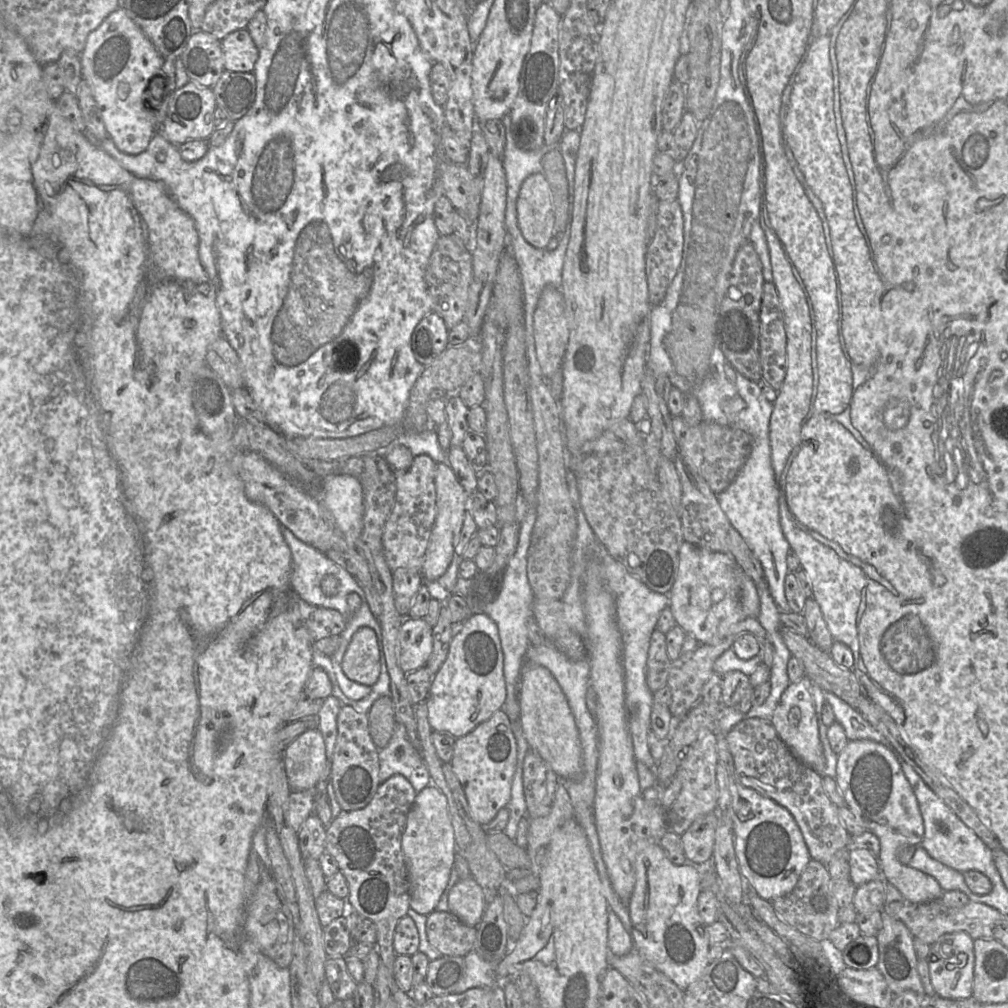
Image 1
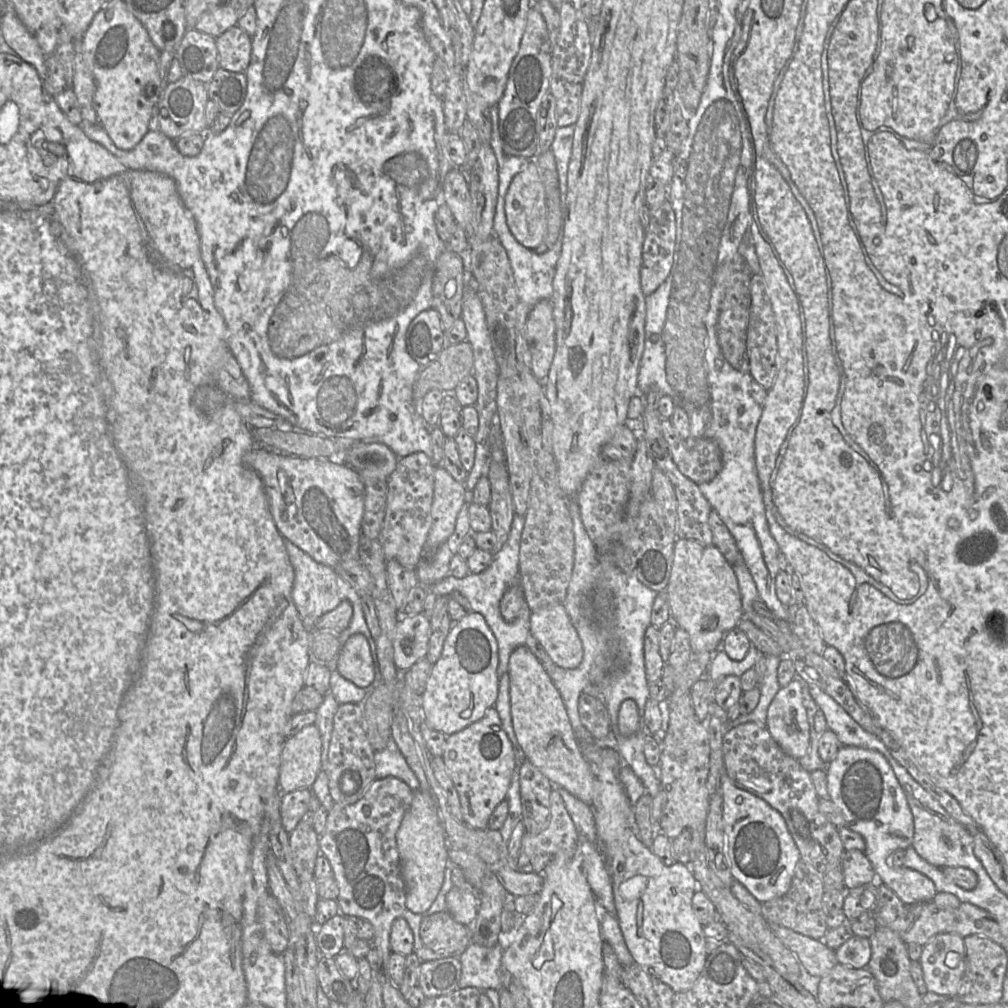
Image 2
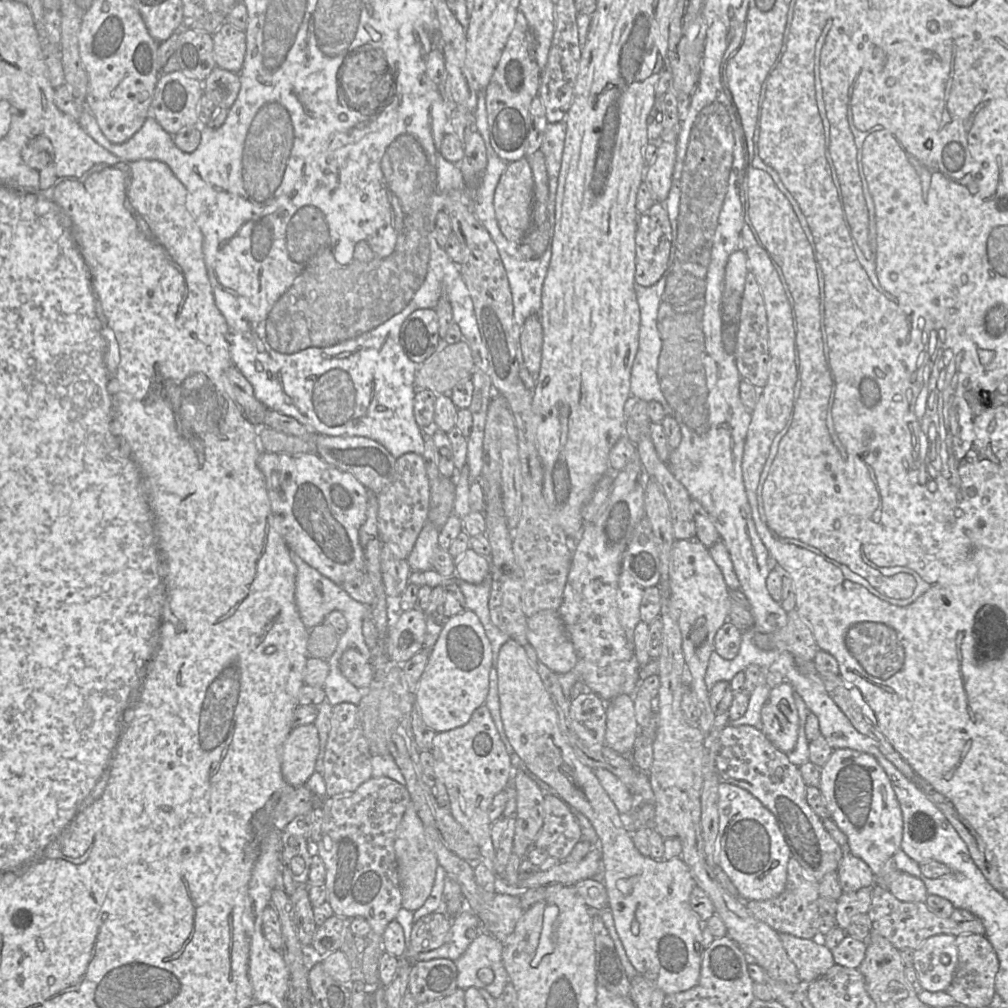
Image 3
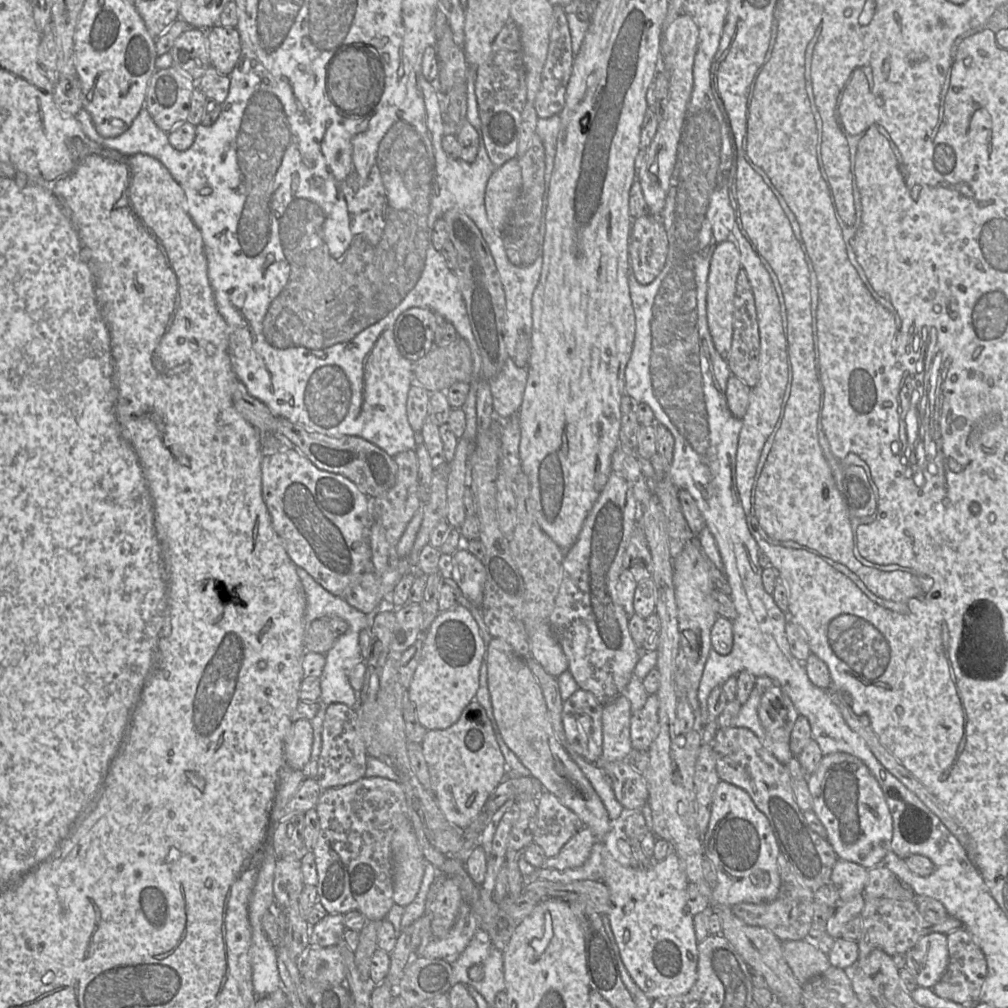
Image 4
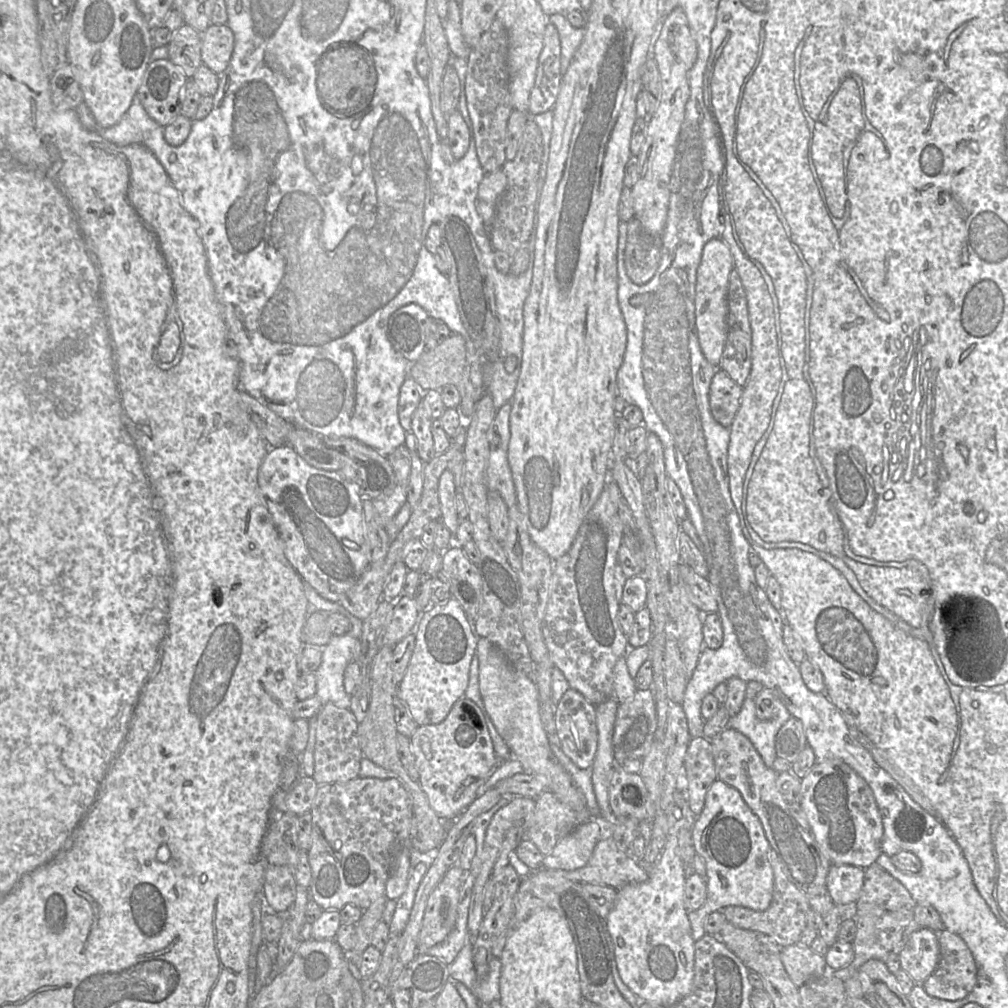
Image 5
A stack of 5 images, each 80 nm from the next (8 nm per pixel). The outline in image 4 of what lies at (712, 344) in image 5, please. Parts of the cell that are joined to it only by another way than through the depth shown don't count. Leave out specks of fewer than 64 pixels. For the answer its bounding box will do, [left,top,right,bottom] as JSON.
[707,241,741,359]

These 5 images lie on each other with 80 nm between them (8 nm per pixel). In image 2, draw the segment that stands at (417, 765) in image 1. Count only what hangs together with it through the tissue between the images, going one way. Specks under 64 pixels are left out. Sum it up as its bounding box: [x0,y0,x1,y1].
[374,737,420,791]

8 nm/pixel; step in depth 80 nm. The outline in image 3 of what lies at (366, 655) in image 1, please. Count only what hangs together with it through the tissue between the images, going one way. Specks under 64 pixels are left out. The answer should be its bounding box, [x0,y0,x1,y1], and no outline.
[340,648,374,691]

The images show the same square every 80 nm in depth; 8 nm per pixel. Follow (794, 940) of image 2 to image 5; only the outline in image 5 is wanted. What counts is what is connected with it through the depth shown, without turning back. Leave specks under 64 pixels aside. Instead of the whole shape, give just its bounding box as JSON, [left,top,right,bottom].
[780,943,834,987]

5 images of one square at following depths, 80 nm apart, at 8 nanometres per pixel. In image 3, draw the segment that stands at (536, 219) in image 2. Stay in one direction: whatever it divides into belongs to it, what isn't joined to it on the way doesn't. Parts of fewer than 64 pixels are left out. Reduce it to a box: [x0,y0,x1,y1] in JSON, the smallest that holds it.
[493,158,534,244]

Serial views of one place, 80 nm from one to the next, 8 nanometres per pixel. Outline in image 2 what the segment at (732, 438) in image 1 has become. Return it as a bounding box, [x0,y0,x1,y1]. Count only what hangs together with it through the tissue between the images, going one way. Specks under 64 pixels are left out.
[661,419,722,484]

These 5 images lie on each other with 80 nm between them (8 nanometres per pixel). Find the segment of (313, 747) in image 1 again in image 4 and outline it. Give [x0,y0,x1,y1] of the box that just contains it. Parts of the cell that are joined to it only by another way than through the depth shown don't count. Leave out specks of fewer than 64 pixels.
[284,720,313,770]

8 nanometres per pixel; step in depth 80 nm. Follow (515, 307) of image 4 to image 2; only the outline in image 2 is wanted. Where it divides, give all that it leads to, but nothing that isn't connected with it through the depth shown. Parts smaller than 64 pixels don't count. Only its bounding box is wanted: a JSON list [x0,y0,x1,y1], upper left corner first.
[493,200,562,339]

